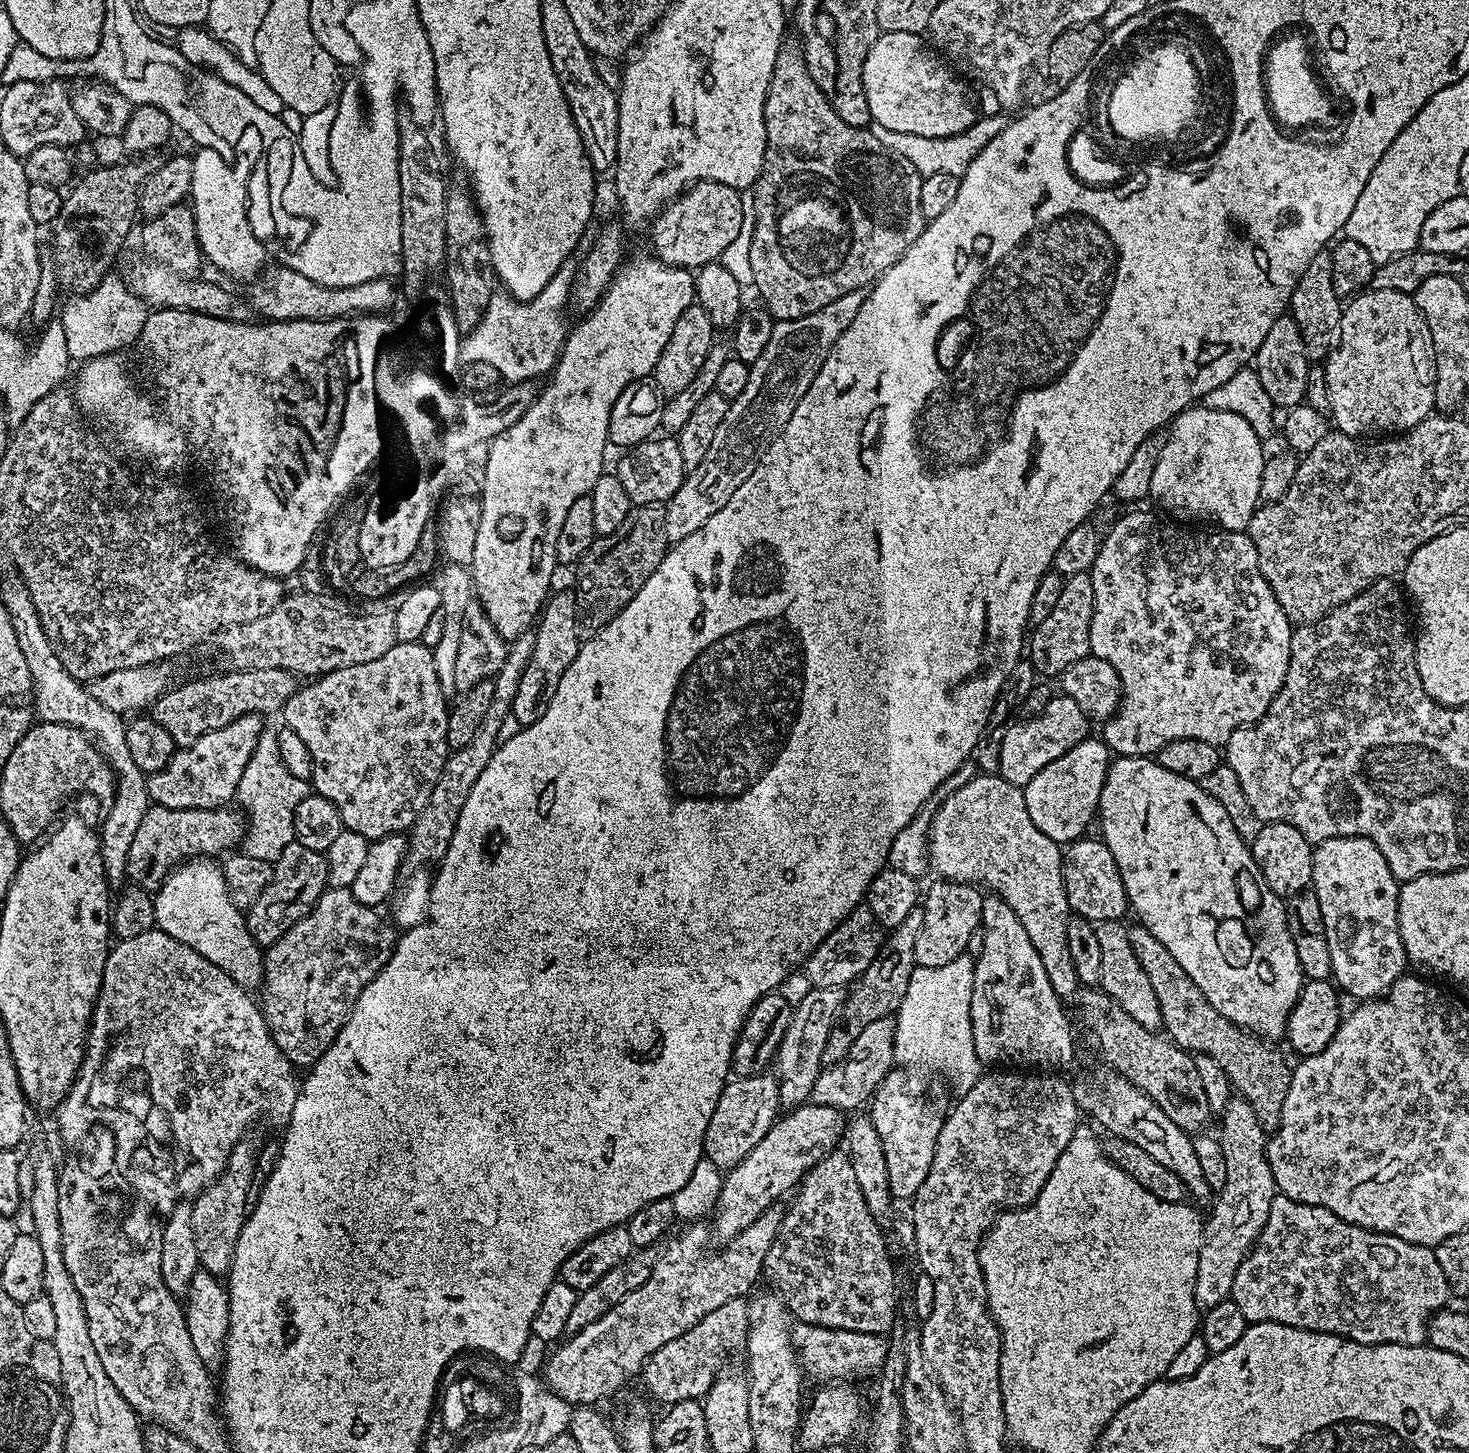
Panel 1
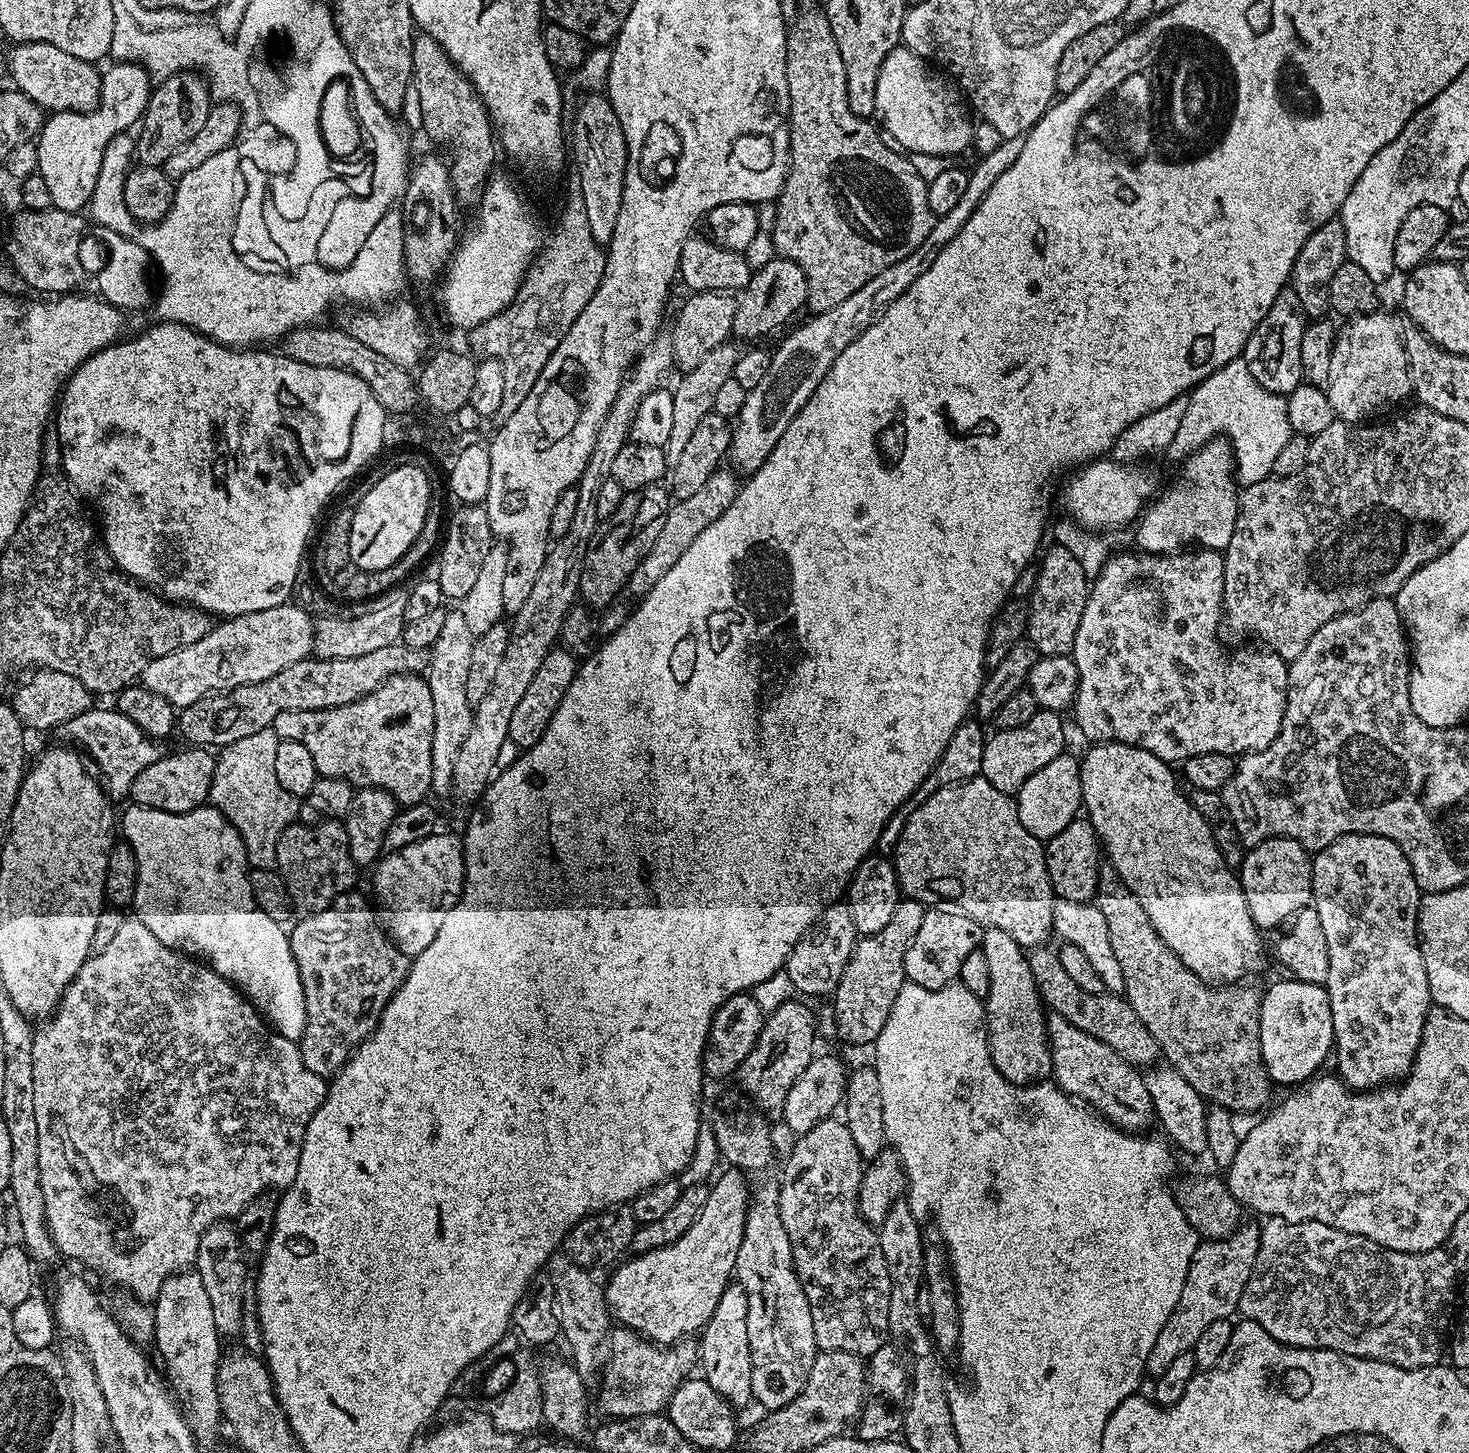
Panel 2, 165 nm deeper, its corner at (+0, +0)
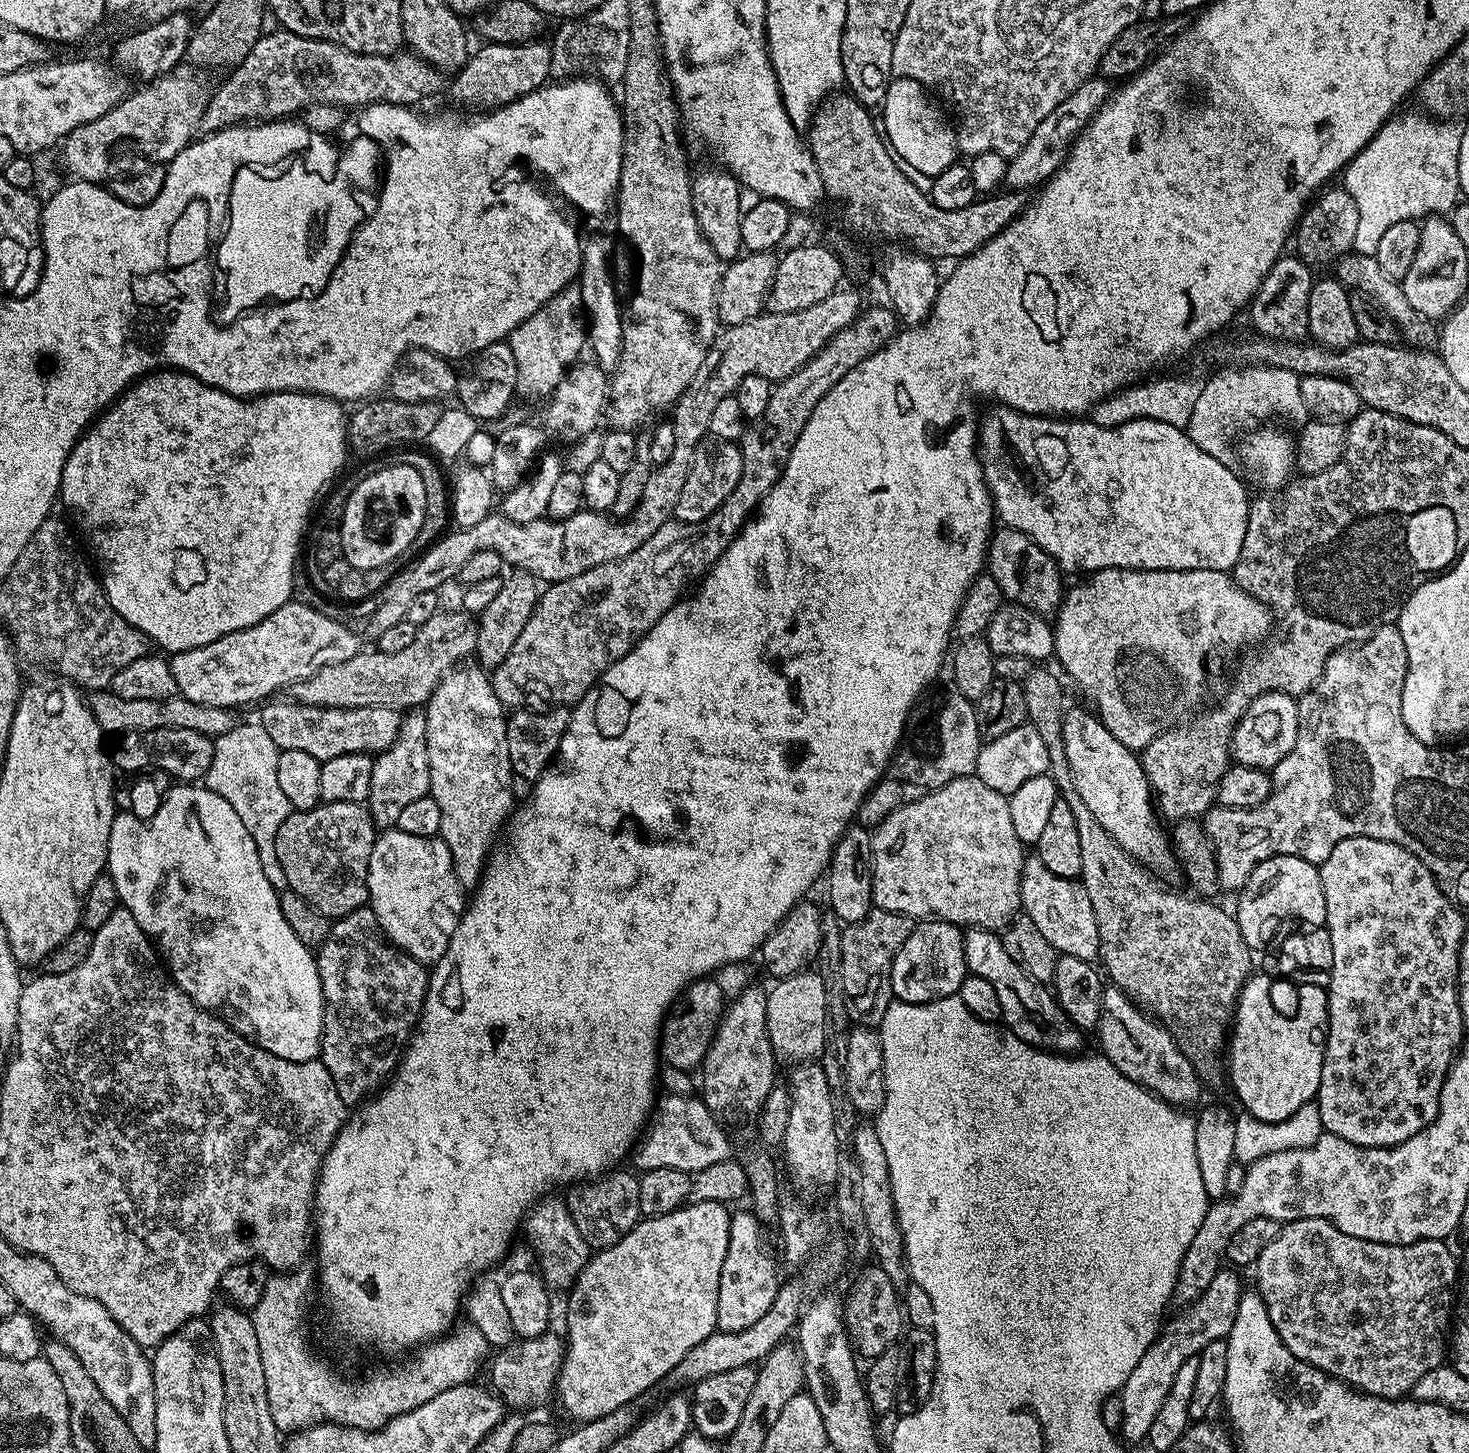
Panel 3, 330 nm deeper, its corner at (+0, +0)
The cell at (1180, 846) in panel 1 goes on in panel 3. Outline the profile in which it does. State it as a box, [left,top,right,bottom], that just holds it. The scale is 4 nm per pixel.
[1062,707,1173,870]

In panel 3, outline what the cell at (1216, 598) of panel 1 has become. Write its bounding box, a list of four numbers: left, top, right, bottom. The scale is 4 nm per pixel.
[1230,692,1300,770]

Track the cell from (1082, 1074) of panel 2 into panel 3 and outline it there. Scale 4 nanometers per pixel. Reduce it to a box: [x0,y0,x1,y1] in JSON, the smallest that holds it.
[964,928,1085,1054]

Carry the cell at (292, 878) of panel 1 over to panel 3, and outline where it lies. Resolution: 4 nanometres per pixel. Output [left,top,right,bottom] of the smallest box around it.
[274,802,378,918]

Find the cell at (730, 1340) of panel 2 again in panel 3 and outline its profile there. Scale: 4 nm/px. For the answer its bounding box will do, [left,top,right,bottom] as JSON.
[716,1210,780,1332]

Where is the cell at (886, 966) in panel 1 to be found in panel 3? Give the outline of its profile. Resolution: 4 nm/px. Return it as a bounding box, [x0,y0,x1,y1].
[841,907,914,1029]

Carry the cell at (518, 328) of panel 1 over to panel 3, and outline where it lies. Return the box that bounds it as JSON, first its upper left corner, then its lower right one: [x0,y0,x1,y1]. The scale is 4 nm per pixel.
[508,285,587,402]

